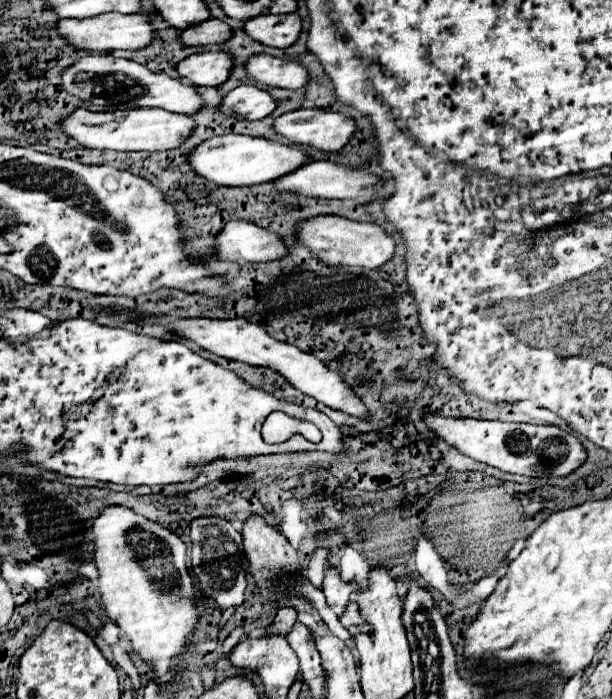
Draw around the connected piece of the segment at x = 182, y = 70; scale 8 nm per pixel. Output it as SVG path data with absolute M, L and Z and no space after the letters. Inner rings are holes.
M197 53L177 63L177 73L193 85L221 85L233 67L227 53Z

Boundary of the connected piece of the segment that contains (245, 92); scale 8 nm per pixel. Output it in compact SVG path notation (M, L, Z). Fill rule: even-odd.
M241 85L223 97L217 111L233 115L235 119L263 119L275 109L275 105L275 99L267 91L253 85Z

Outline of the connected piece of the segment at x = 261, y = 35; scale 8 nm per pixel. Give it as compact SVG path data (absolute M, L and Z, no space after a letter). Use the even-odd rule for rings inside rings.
M297 13L289 15L259 15L245 21L243 31L269 47L291 47L301 31L301 19Z

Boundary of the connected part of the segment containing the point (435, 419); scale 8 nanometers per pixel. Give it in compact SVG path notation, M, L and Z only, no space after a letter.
M431 411L423 413L423 423L437 439L455 447L463 455L517 475L561 477L561 475L569 475L587 459L587 453L579 443L579 439L565 433L559 427L539 427L527 423L503 423L503 421L483 421L483 419L455 419Z

